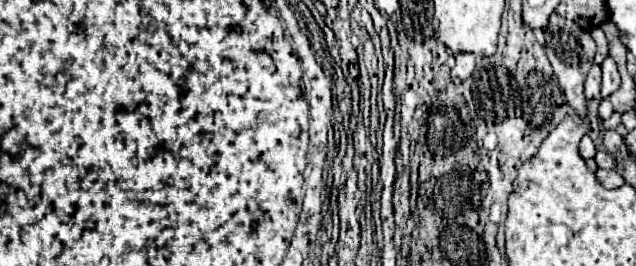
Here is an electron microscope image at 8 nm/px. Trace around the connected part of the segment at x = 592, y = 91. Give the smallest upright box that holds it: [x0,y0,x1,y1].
[585,64,601,98]

